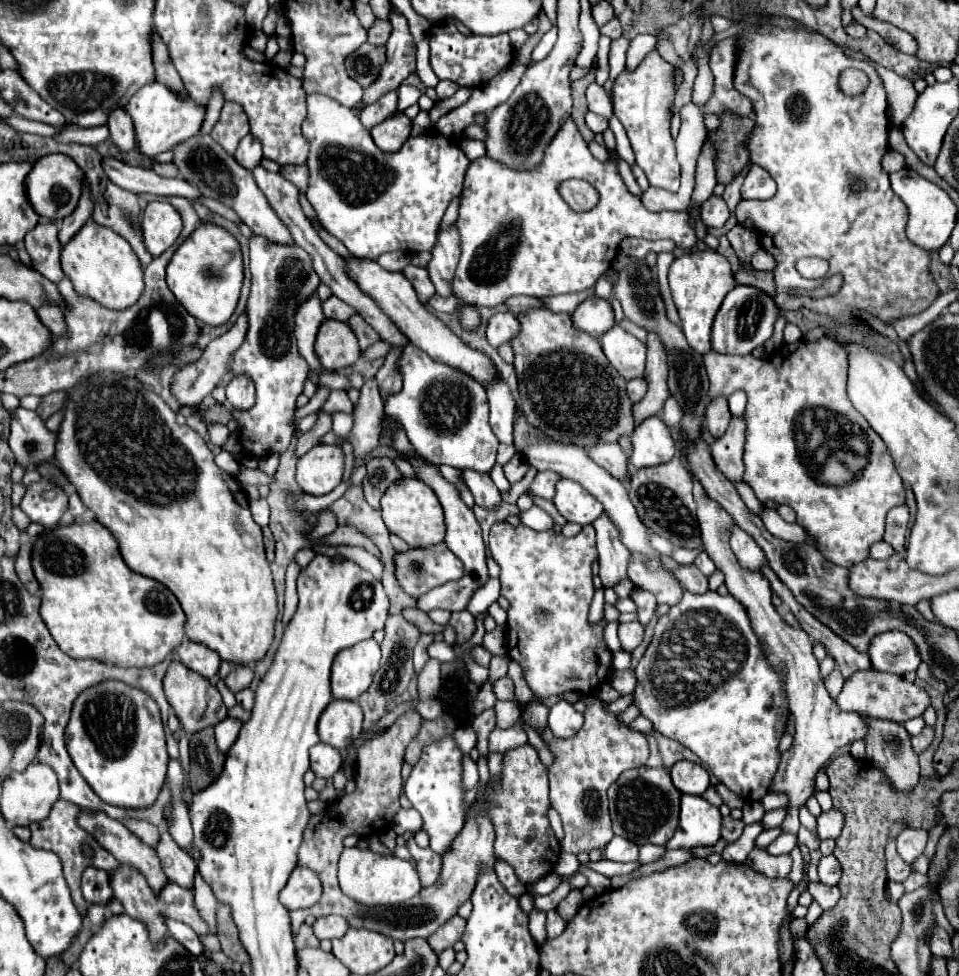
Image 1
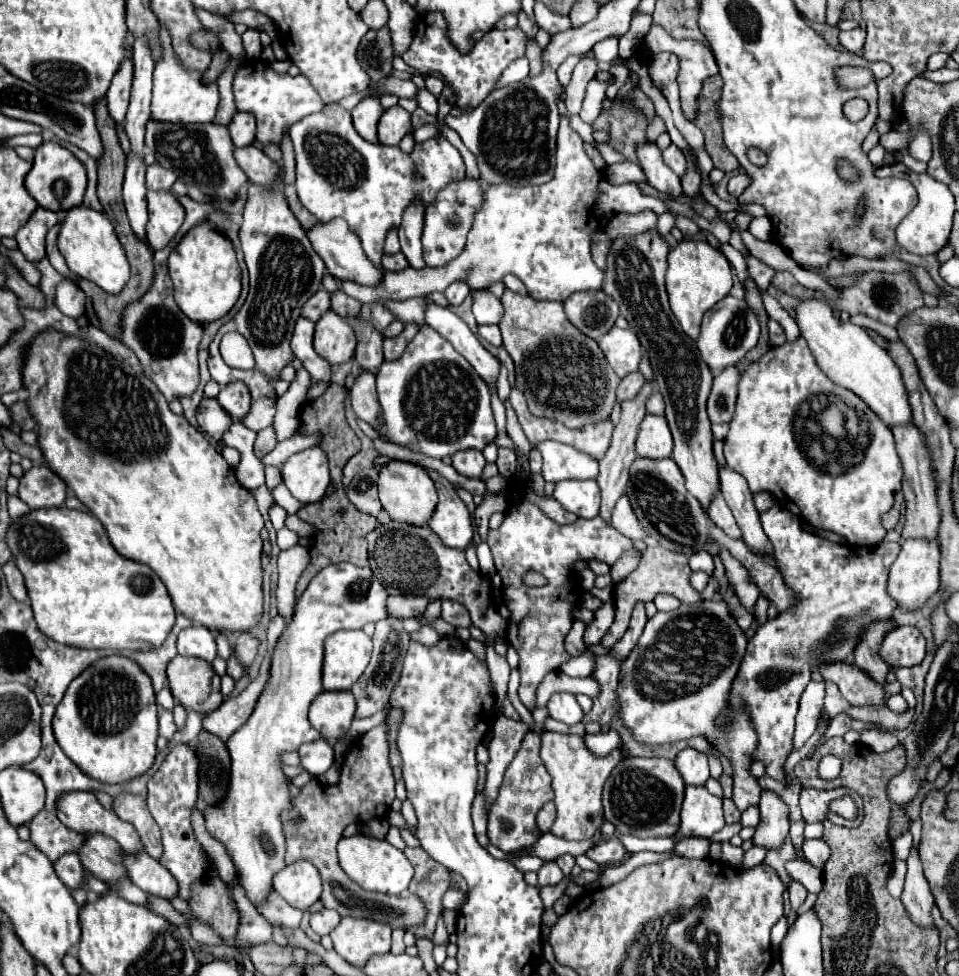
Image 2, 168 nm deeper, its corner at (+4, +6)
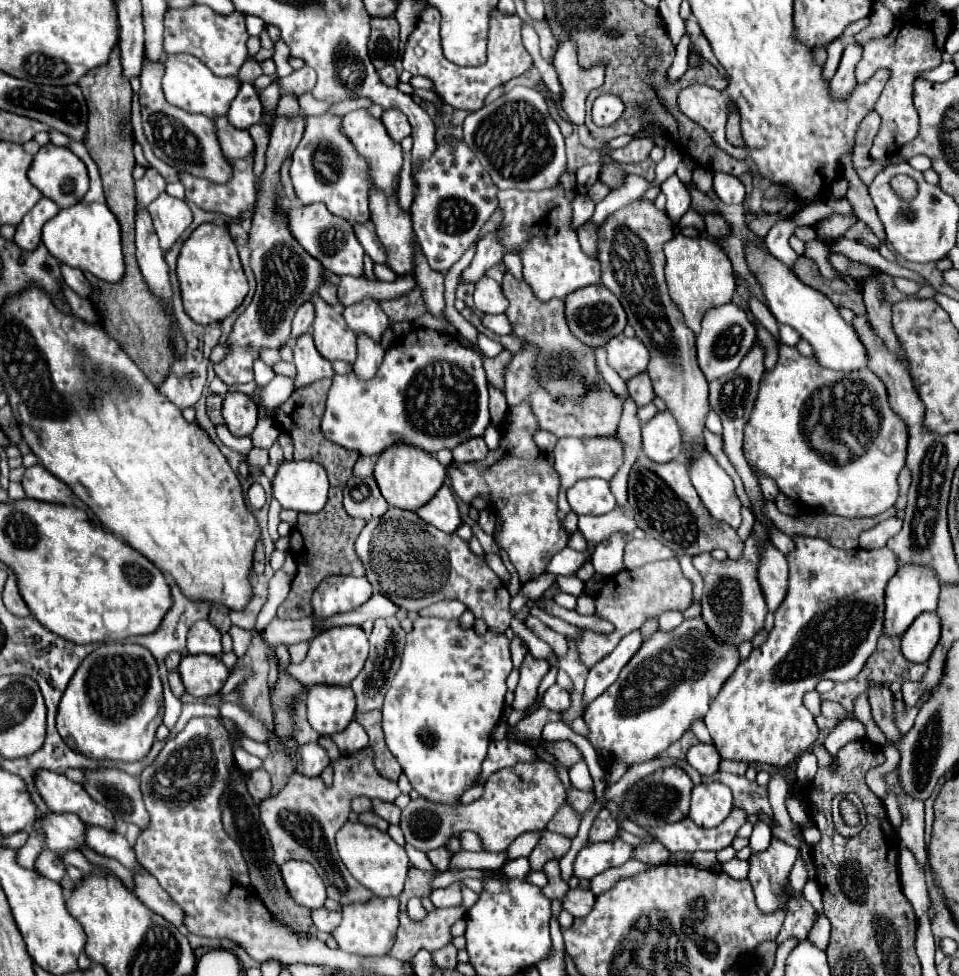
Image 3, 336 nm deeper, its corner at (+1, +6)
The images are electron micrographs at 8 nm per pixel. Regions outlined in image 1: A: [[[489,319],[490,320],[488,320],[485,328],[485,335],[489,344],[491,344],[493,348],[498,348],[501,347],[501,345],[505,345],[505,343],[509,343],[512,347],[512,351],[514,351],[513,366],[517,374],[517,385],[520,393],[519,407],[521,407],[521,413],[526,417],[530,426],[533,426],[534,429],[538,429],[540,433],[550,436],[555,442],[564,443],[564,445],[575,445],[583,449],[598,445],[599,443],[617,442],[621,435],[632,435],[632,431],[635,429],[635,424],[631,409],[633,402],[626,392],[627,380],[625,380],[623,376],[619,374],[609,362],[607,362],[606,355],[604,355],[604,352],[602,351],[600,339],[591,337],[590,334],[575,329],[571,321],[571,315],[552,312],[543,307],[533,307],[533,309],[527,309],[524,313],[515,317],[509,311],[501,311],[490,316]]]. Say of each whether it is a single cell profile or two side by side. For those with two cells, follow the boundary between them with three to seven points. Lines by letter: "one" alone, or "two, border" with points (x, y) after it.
A: two, border (515, 316), (518, 330), (508, 342)

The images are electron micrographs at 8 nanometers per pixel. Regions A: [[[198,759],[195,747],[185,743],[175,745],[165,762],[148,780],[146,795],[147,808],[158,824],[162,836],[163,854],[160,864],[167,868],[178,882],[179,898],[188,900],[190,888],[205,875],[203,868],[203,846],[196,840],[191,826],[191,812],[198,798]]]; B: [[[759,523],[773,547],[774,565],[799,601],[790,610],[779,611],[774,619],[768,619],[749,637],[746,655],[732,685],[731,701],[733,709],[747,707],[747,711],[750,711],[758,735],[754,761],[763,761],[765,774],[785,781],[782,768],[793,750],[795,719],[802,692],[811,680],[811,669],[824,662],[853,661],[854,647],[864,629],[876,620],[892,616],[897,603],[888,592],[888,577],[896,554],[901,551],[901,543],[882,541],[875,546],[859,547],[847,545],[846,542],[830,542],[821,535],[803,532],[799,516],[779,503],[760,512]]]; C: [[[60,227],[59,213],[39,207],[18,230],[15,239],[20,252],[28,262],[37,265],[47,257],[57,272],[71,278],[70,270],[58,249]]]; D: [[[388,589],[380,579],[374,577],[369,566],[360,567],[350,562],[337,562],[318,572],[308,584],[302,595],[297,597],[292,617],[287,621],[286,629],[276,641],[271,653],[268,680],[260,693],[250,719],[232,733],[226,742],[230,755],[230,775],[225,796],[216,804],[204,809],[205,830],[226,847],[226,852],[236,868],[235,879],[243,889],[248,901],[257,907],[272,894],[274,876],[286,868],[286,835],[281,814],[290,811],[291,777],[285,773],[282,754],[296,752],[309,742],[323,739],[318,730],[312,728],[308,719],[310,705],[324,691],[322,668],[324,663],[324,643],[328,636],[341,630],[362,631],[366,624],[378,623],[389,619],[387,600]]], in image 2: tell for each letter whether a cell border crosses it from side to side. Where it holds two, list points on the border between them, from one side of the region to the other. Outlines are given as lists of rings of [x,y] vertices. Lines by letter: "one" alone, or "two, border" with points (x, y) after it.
A: one
B: one
C: two, border (60, 220), (46, 233), (45, 254), (47, 256)
D: one

